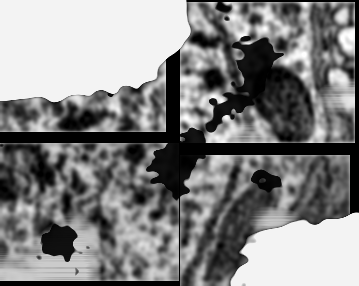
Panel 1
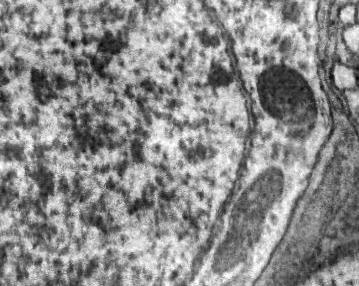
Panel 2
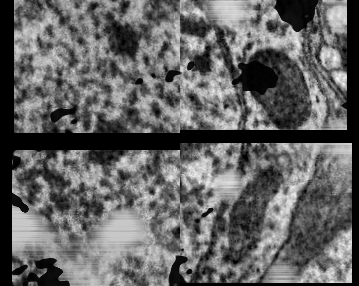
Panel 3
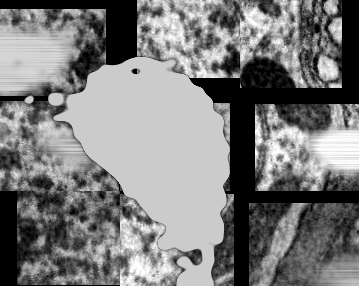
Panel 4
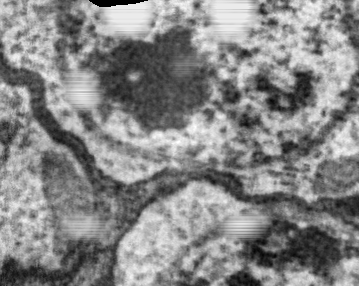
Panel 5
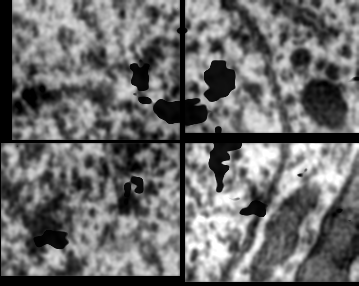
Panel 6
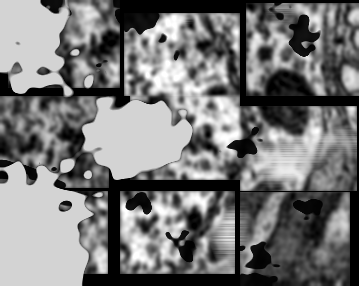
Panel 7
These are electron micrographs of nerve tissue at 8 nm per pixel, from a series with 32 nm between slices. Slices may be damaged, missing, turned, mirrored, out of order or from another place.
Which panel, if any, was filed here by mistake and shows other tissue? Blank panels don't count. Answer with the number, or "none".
5

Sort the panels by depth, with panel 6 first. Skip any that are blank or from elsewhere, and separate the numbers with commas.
6, 7, 4, 2, 1, 3

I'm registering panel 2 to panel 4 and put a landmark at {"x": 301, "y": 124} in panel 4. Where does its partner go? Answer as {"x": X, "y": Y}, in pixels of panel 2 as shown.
{"x": 286, "y": 116}

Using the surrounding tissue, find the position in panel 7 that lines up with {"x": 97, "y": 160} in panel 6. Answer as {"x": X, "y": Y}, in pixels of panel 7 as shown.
{"x": 53, "y": 158}

